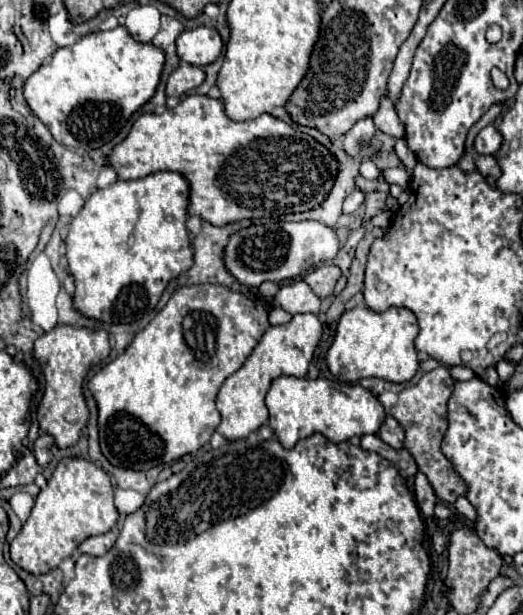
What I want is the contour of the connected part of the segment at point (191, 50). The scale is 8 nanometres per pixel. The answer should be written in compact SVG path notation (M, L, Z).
M196 27L192 31L184 31L176 39L176 47L182 61L196 67L206 67L220 57L224 43L214 27Z

